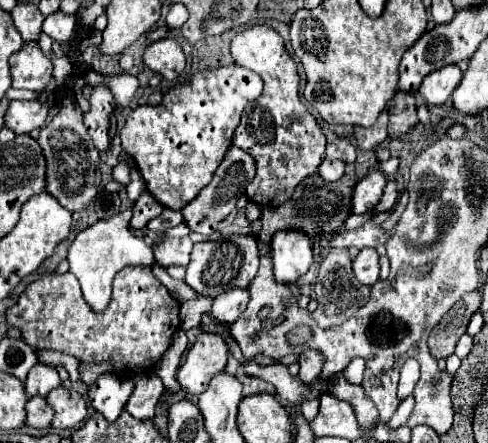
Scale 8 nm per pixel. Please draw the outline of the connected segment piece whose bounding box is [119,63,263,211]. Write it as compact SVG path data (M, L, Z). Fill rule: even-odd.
M231 63L227 67L219 67L215 71L203 71L195 73L187 85L171 87L163 95L161 105L139 105L133 109L123 129L119 131L121 147L123 151L133 159L137 171L141 173L149 193L169 209L181 209L187 205L195 195L213 179L215 169L221 165L227 149L233 141L233 131L239 125L241 113L249 101L255 101L263 91L263 81L253 71L247 71L245 67L239 67L237 63Z

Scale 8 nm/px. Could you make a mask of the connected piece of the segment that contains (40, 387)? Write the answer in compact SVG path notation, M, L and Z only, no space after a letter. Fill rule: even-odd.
M37 363L37 365L31 367L31 371L27 375L25 393L27 393L27 397L35 397L35 395L47 397L59 385L61 385L61 379L59 379L57 369Z

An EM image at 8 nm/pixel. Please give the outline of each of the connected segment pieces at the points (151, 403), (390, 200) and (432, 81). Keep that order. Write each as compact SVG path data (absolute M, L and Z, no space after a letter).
M149 373L147 377L135 383L135 391L127 401L127 413L141 421L151 419L155 415L155 405L161 395L163 395L163 381L159 379L159 375Z
M391 179L389 183L387 183L387 187L385 187L385 193L383 193L383 197L381 197L381 201L379 201L379 205L375 205L375 213L383 213L383 211L391 211L393 209L393 205L395 205L395 201L397 201L397 183Z
M457 65L441 67L423 79L419 95L423 101L427 101L431 105L441 105L451 97L451 93L459 85L461 77L463 77L463 73Z

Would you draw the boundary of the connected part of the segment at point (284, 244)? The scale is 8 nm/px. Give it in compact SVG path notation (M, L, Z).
M279 231L271 241L273 277L277 283L295 283L313 263L311 239L303 231Z

